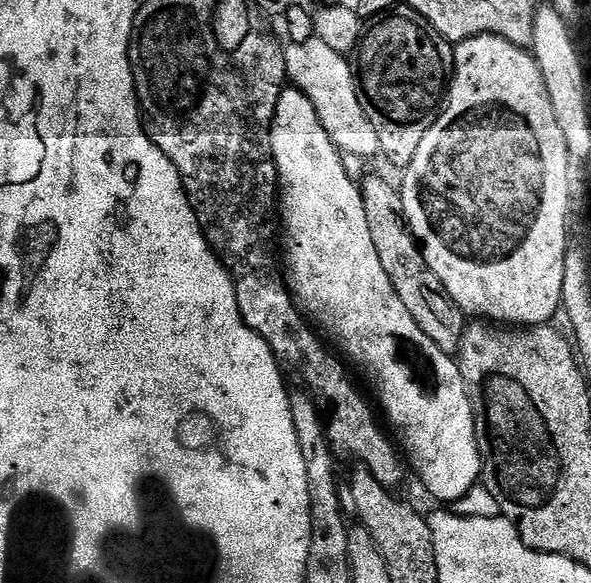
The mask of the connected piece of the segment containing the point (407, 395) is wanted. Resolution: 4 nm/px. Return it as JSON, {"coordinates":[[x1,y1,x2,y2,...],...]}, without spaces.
{"coordinates":[[284,89,279,98,275,120,271,124,271,151,279,173,281,234,287,237,285,281,295,305,328,339,331,337,339,345,338,353,352,367,367,370,379,393,378,409,381,414,383,409,386,425,393,434,395,429,394,437,409,466,411,461,420,484,439,504,465,497,475,482,477,486,480,481,484,455,479,454,479,442,475,439,477,416,469,404,469,392,459,371,459,363,452,355,441,352,441,348,417,328,417,320,409,316,405,304,401,304,401,296,393,292,393,284,389,284,389,276,385,276,385,268,381,268,381,260,377,260,373,236,369,236,363,193,357,182,347,175,343,167,344,155,329,140,313,104,299,90]]}

